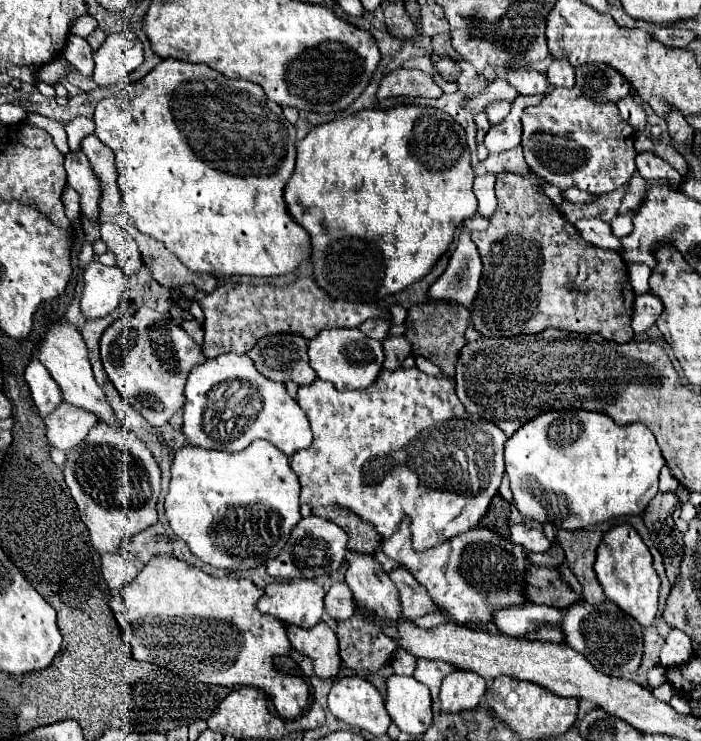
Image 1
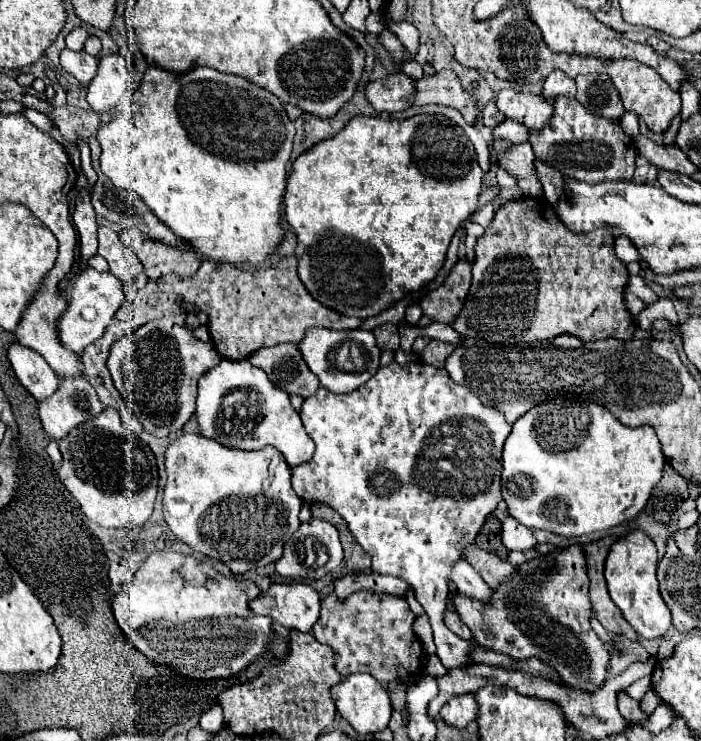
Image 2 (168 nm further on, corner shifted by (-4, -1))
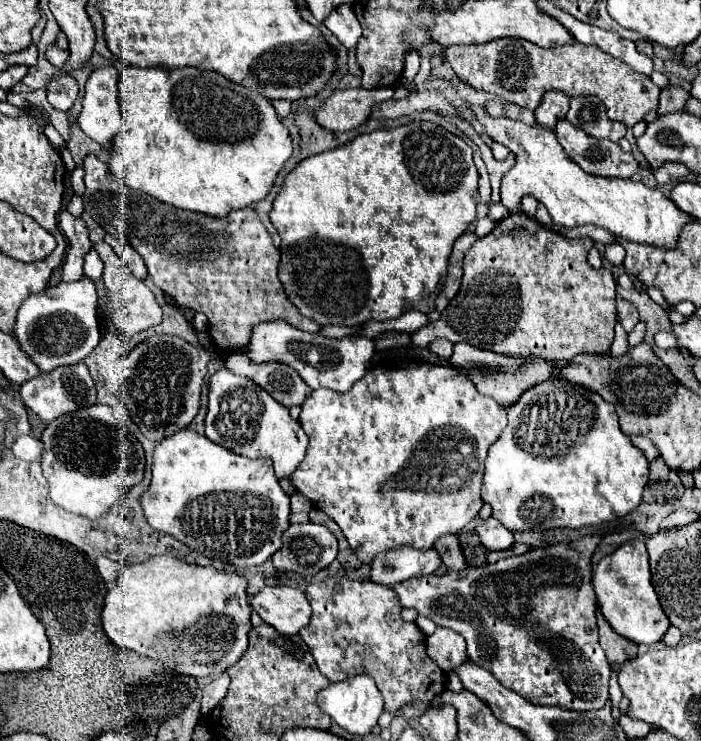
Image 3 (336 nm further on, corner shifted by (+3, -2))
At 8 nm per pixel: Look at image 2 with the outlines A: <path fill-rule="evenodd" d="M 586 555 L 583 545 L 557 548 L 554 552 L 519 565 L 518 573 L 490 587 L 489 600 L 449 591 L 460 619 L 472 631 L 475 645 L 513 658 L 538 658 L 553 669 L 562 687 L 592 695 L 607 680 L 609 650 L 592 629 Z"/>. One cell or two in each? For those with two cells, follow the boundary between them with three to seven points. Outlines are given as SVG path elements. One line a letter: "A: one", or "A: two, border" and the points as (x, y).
A: one

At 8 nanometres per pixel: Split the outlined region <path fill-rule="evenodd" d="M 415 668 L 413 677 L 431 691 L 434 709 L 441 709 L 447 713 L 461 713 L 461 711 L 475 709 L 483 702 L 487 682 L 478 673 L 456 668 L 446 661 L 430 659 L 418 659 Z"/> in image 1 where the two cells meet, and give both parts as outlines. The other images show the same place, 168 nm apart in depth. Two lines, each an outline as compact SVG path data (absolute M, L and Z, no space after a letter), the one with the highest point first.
M418 659L415 668L413 677L428 687L434 709L440 709L439 694L442 680L457 668L446 661L430 659Z
M454 669L444 677L439 694L440 709L447 713L472 710L483 702L487 682L478 673Z

